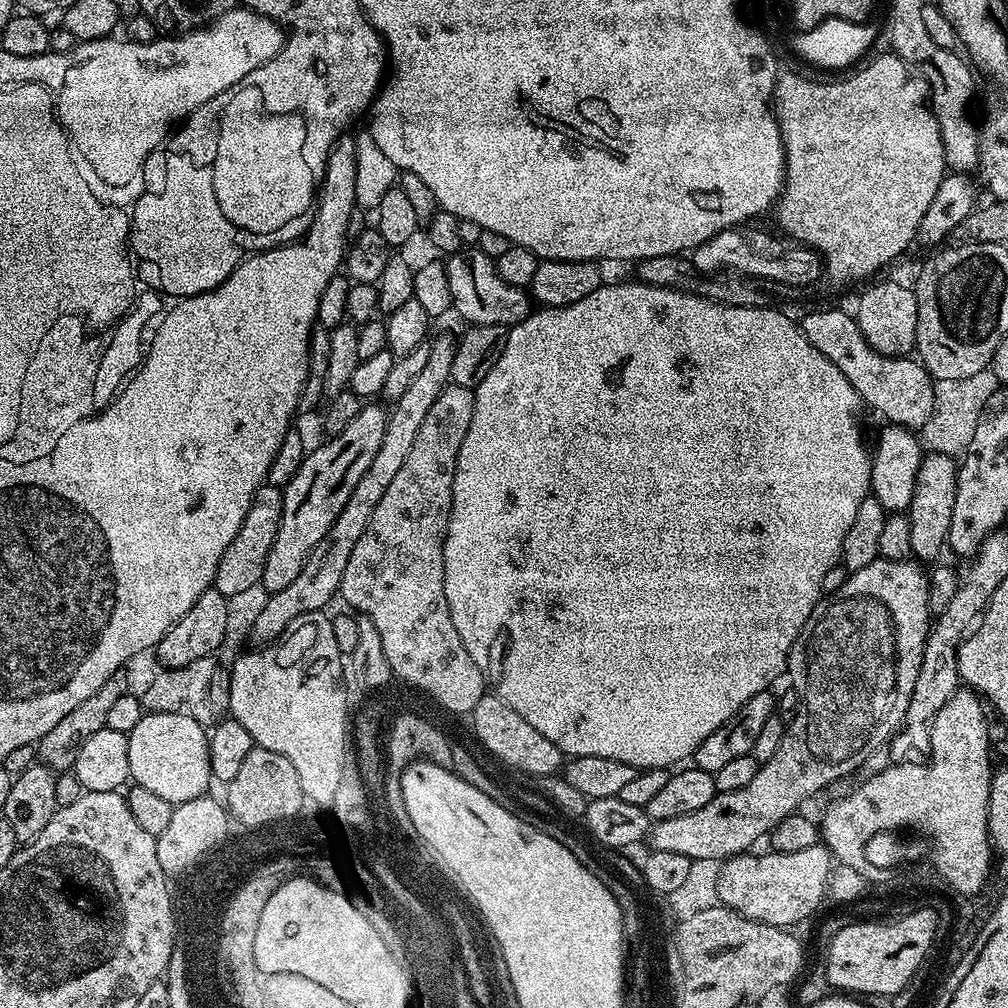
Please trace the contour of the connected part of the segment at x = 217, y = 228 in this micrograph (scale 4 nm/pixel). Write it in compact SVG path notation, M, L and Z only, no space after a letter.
M205 161L202 167L200 167L200 184L194 184L194 186L196 186L196 188L192 188L194 192L182 194L182 196L184 196L184 198L182 198L182 204L184 204L184 206L182 206L180 212L178 212L176 228L170 226L170 220L168 220L168 226L158 228L158 226L154 226L154 224L160 224L160 222L164 224L166 220L158 220L158 218L156 218L154 222L150 220L150 224L148 224L148 228L150 228L150 230L146 232L148 238L136 236L136 242L140 242L140 246L142 246L140 252L144 252L144 256L150 258L150 260L154 260L156 264L162 262L160 268L164 270L164 274L168 274L168 276L164 276L164 280L166 280L164 284L166 284L170 290L174 290L174 298L187 298L214 290L219 284L226 282L226 278L230 278L230 274L235 272L242 264L240 244L236 241L236 237L238 237L237 228L228 221L226 214L222 214L220 200L214 198L211 163L209 161Z

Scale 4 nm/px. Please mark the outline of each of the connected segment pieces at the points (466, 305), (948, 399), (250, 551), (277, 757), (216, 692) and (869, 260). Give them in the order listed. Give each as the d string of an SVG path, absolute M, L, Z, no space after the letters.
M465 247L447 257L446 276L450 278L452 312L460 315L465 325L511 326L522 322L533 311L529 293L518 286L510 286L496 273L496 262L475 247Z
M991 368L962 379L940 379L934 382L933 408L931 416L922 429L922 440L929 451L950 457L963 455L967 451L975 427L981 416L982 407L1000 387L997 375Z
M263 483L254 494L250 510L246 510L246 518L242 518L242 526L238 526L238 534L234 534L234 542L226 546L226 554L222 554L222 562L218 562L218 570L214 587L218 594L229 598L244 596L251 588L261 587L262 570L266 570L266 557L270 554L270 546L274 546L274 534L278 534L278 526L282 522L282 502L284 493L273 484Z
M255 746L250 750L250 754L246 754L238 775L226 785L226 792L228 792L226 807L231 819L244 826L259 826L260 822L270 818L279 818L281 822L288 822L299 817L300 807L306 804L298 770L294 770L290 758L285 758L282 754L274 754L274 750Z
M210 655L190 663L189 666L161 669L148 690L140 696L145 711L181 714L194 719L205 728L216 727L229 715L231 676L229 669L225 665L223 667L216 659L218 658L215 655Z
M894 54L880 56L877 60L869 62L865 68L857 67L853 76L845 80L811 80L808 76L799 76L796 72L781 71L776 78L776 91L774 93L774 115L776 123L780 126L780 136L784 140L784 189L780 192L780 199L774 205L776 224L785 237L791 237L800 244L820 256L826 276L836 284L848 284L851 280L864 280L867 276L875 274L879 268L887 266L891 260L896 260L916 240L916 231L930 206L934 193L943 182L946 175L944 162L944 147L942 134L932 112L928 85L909 69L902 58Z

